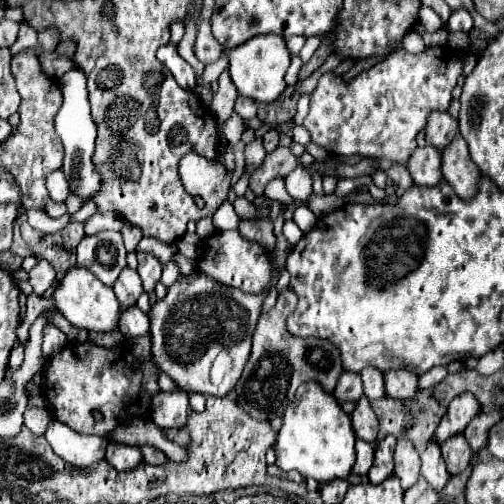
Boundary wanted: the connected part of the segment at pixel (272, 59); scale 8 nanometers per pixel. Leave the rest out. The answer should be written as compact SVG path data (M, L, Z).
M256 35L254 39L248 39L246 43L238 45L228 53L230 59L230 79L238 91L240 97L248 97L256 103L270 105L278 101L282 91L286 89L284 75L290 67L290 49L286 47L286 41L278 35Z

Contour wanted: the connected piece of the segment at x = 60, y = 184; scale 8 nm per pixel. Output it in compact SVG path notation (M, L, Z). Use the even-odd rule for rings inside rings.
M62 171L50 173L48 179L46 179L46 187L50 191L52 201L56 201L56 203L64 203L66 201L66 197L68 197L68 183L66 183Z

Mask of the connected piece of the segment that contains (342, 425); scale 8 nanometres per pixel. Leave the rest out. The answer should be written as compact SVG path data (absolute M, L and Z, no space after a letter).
M310 381L298 387L294 403L282 417L282 427L274 445L276 465L282 471L296 469L302 477L312 477L318 483L346 479L356 461L354 441L356 435L352 431L350 417L342 411L340 403L332 397L332 393L326 393L318 383Z

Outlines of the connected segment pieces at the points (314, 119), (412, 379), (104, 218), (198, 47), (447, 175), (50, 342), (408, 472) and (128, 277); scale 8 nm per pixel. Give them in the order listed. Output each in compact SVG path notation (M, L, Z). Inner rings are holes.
M448 47L426 49L420 55L410 55L404 49L390 53L382 63L376 63L368 71L344 81L340 75L322 73L316 89L312 91L310 111L304 119L312 141L318 147L324 147L330 155L336 157L386 157L394 163L406 163L410 153L416 147L416 135L424 129L426 117L430 111L446 111L452 101L452 89L456 79L462 75L462 59Z
M402 369L402 371L386 371L384 373L386 395L392 399L408 399L418 391L418 375Z
M96 213L84 223L86 235L98 235L102 231L122 231L124 221L118 215L100 215Z
M204 21L204 23L198 27L198 35L196 35L196 43L194 43L194 55L196 55L196 59L202 61L204 65L214 63L214 61L222 55L222 47L220 47L218 41L214 39L208 21Z
M460 135L442 149L442 175L454 187L458 197L470 199L470 195L476 193L474 189L480 171L468 155L468 145Z
M46 325L44 327L44 335L42 335L42 353L44 357L52 357L58 351L62 351L62 347L66 347L66 335L62 331L58 331L54 325Z
M398 439L394 453L394 475L402 481L402 489L410 489L420 475L420 457L414 443L408 439Z
M124 269L120 273L120 277L116 279L116 283L112 285L114 293L116 293L116 299L120 301L120 309L128 309L132 305L136 305L136 299L142 295L142 281L138 277L136 271L132 269Z

